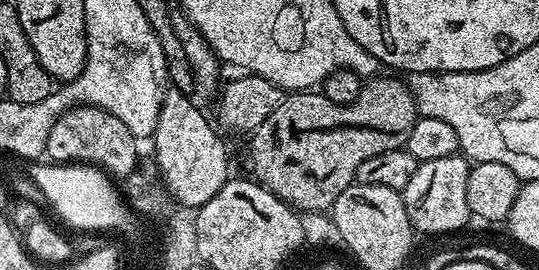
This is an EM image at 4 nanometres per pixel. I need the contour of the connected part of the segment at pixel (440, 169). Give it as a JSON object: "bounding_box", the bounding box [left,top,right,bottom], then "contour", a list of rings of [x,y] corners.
{"bounding_box":[401,154,472,233],"contour":[[[462,154],[420,163],[413,178],[409,178],[407,185],[401,189],[405,210],[411,219],[411,227],[416,233],[455,232],[458,228],[466,226],[467,220],[472,219],[469,198],[465,198],[470,173],[471,164]]]}

